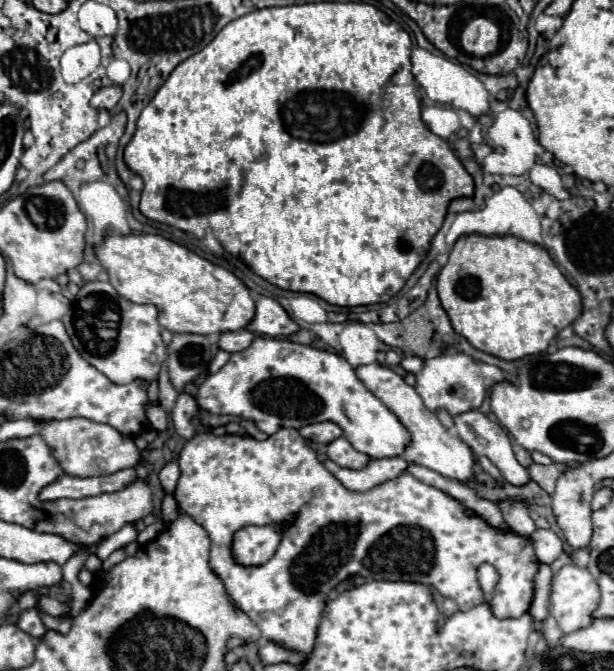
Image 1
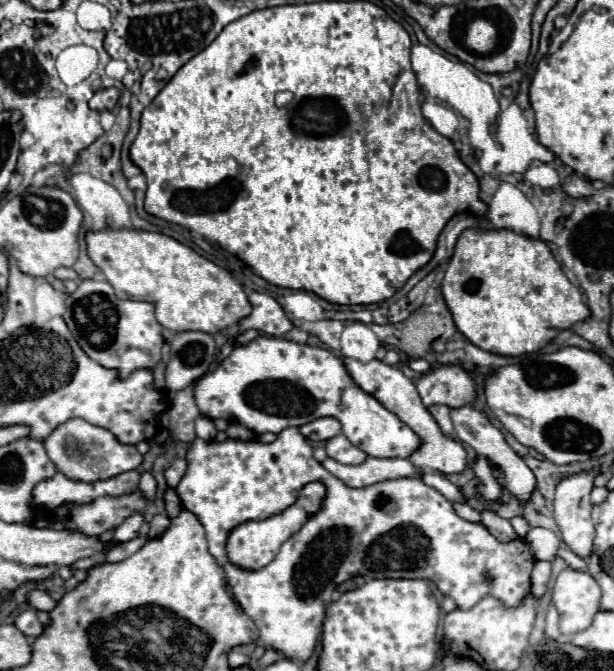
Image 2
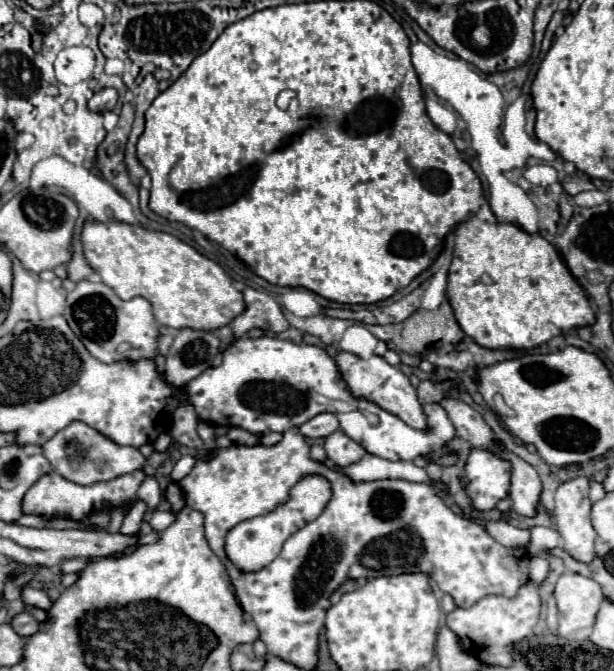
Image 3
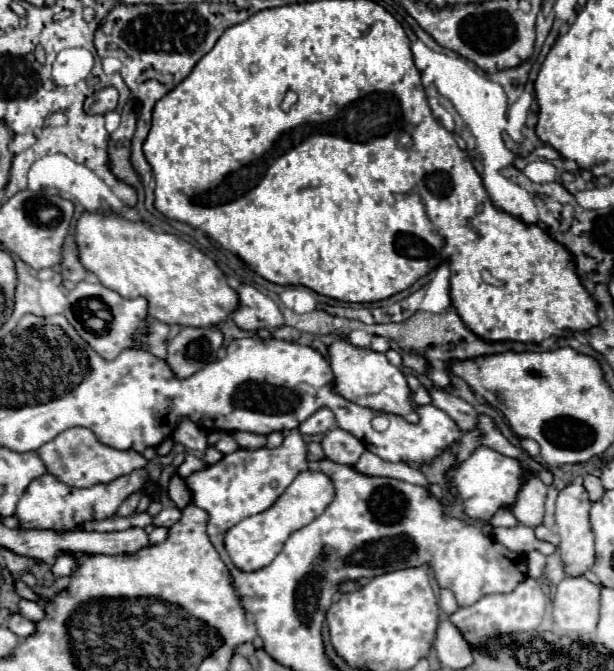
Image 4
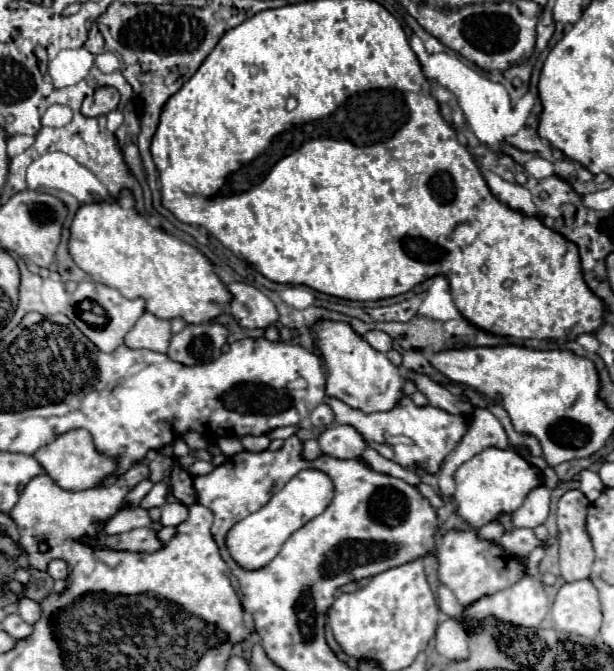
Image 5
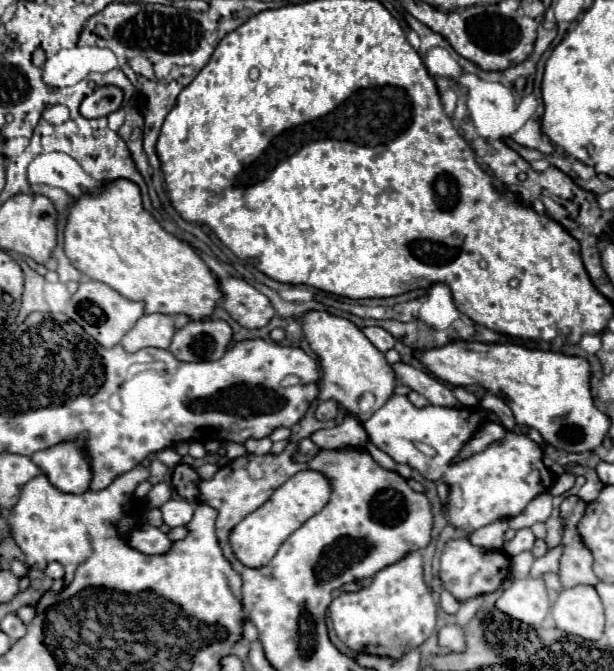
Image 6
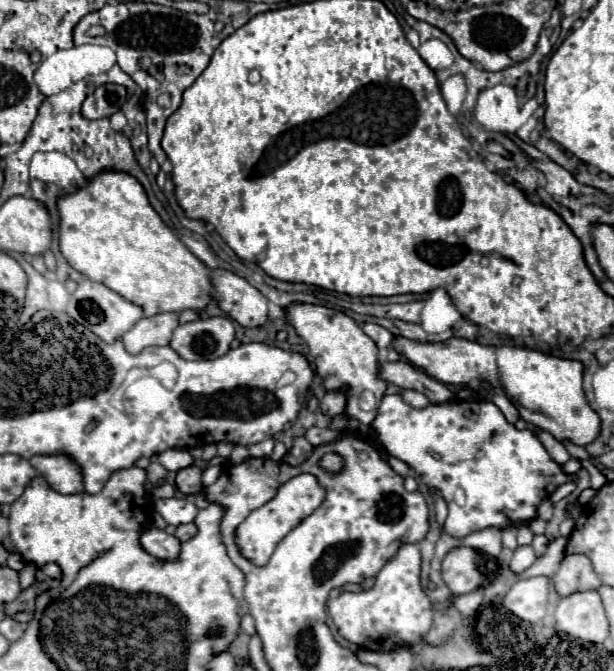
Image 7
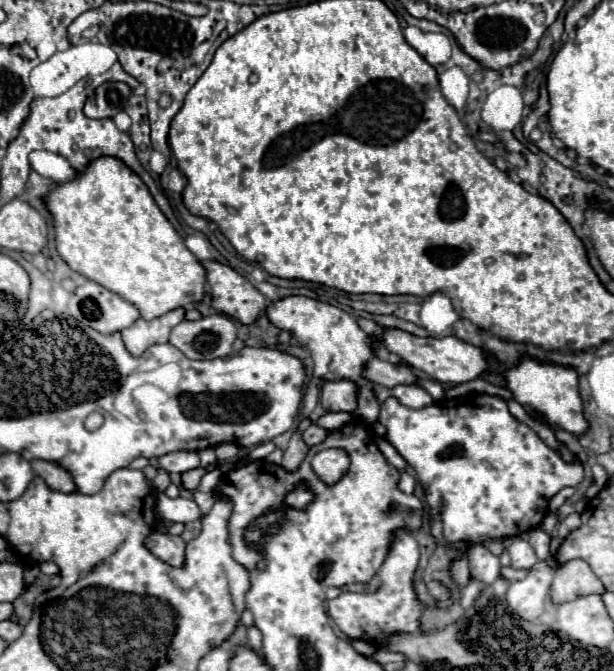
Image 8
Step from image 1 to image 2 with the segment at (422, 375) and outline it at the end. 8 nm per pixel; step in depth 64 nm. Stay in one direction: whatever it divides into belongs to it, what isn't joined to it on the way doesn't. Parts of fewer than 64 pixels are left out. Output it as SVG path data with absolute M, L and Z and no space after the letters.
M440 366L424 374L418 384L418 394L424 406L446 404L450 408L466 406L474 402L476 388L468 372L462 366Z

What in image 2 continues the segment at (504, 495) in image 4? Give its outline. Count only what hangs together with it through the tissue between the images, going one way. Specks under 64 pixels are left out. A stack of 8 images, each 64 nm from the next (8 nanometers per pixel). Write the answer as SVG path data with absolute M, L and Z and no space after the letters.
M486 456L474 458L474 476L478 478L478 492L482 500L498 500L502 484L494 476L494 466L490 466L490 460Z

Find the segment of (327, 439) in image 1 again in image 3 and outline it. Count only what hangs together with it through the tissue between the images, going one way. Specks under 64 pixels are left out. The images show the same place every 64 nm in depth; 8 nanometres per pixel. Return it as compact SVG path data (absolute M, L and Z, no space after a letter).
M322 412L322 414L316 414L314 418L310 418L308 422L304 422L300 426L300 432L302 432L302 436L308 436L308 438L326 438L332 432L336 432L338 428L340 428L338 418L332 412Z

